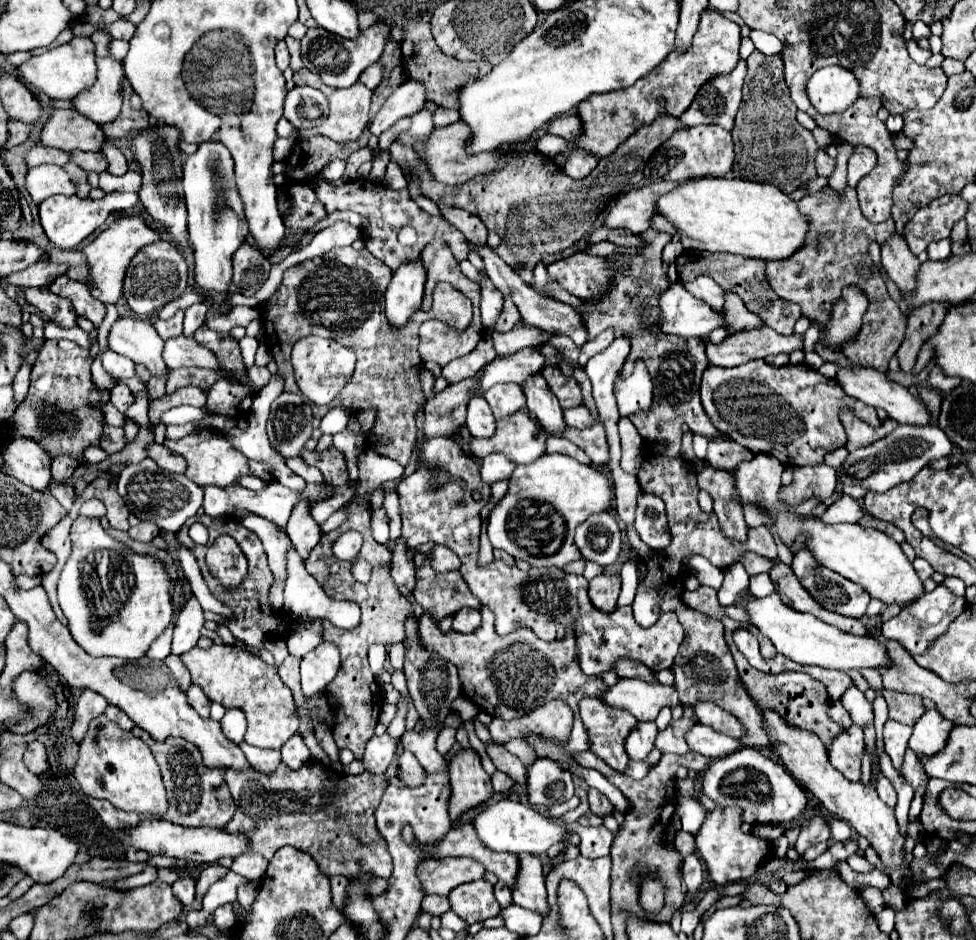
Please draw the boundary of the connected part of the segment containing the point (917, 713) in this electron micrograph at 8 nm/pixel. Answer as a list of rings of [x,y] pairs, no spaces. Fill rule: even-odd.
[[[882,690],[882,696],[888,702],[890,720],[896,720],[900,724],[914,726],[920,720],[922,712],[926,712],[920,696],[912,696],[912,694],[904,694],[904,692],[894,692],[894,690]]]

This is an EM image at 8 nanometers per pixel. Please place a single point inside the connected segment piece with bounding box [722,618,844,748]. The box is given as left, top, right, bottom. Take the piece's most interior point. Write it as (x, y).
(801, 701)

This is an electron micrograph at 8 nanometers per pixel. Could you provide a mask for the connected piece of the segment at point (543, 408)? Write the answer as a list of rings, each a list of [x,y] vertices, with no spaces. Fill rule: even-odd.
[[[538,374],[532,376],[522,388],[528,400],[528,410],[538,418],[548,434],[560,436],[568,426],[564,422],[558,398],[550,392],[550,388],[546,388],[546,380]]]

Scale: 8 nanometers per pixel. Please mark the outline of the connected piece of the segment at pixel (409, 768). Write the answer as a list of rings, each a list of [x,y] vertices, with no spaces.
[[[402,752],[398,756],[398,778],[408,786],[408,788],[416,788],[418,784],[422,784],[422,780],[426,778],[424,768],[420,766],[420,762],[416,760],[416,756],[412,752]]]

